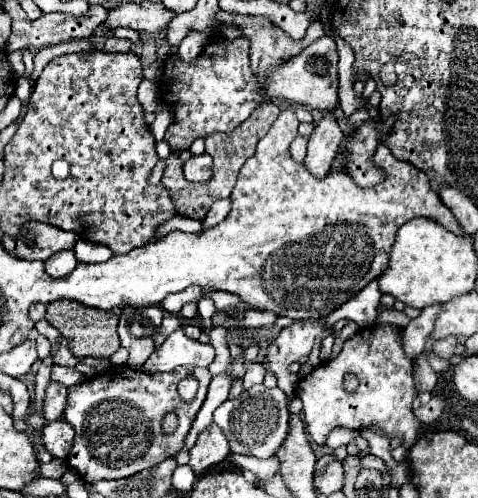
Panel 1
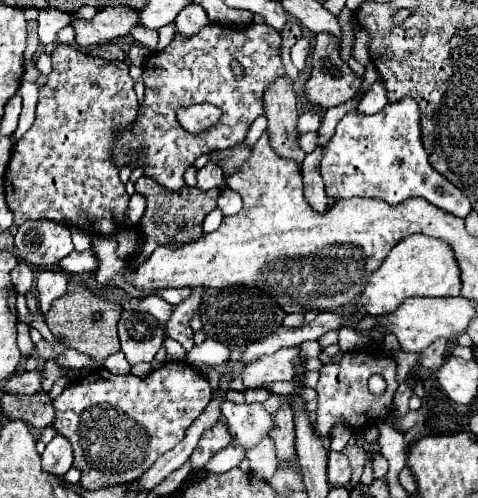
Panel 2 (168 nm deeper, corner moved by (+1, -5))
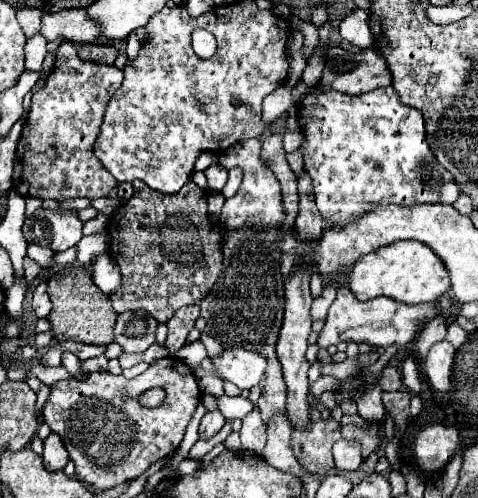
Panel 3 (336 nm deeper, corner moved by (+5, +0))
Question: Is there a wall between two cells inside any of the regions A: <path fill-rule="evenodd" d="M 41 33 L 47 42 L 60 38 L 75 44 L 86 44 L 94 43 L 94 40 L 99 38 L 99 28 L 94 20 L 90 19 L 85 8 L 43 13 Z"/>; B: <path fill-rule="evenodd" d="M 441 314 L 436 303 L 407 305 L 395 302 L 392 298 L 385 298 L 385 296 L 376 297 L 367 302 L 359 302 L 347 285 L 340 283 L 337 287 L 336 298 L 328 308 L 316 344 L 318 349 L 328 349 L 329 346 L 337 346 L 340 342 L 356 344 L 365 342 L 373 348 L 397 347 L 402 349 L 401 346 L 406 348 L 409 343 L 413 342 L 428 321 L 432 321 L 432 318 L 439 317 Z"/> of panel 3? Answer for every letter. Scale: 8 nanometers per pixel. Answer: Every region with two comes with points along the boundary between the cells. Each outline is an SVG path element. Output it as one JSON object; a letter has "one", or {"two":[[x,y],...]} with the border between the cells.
{"A":"one","B":"one"}

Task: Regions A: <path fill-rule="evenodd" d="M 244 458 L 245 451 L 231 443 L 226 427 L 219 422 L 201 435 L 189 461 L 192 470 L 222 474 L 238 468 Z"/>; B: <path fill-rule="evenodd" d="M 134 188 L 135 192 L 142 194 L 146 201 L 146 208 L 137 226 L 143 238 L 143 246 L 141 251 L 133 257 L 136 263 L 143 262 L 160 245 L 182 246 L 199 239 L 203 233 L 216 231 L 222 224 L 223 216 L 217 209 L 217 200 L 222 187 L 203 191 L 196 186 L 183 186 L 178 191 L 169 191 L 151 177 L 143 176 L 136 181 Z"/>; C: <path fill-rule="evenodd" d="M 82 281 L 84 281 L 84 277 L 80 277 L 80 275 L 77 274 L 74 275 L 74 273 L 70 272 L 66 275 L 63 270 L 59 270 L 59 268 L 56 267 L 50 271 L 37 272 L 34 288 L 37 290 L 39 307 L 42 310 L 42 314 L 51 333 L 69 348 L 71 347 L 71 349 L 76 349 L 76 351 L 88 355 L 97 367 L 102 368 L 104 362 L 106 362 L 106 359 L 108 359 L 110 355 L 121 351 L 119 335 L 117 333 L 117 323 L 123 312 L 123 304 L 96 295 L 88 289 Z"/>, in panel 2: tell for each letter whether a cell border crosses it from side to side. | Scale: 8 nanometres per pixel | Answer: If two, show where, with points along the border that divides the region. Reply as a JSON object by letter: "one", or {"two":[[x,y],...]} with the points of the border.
{"A":{"two":[[230,441],[226,447],[219,450],[204,465],[204,469]]},"B":{"two":[[216,208],[203,219],[203,232]]},"C":{"two":[[67,275],[65,292],[50,304],[44,314]]}}

